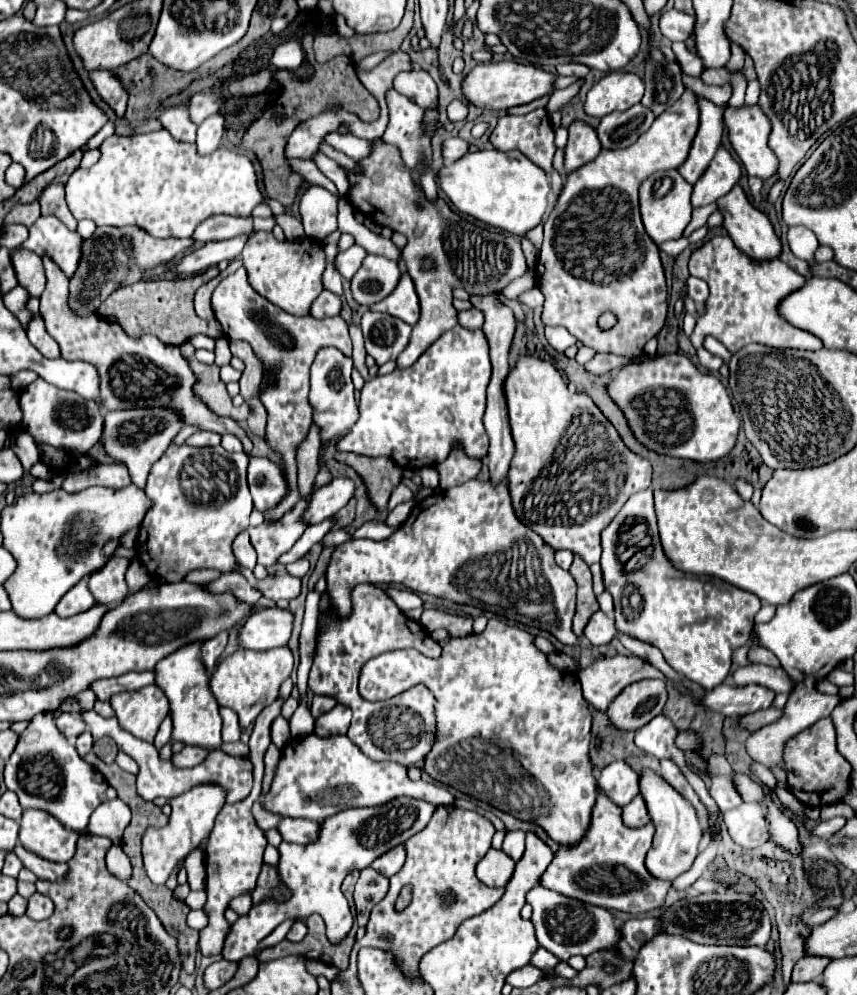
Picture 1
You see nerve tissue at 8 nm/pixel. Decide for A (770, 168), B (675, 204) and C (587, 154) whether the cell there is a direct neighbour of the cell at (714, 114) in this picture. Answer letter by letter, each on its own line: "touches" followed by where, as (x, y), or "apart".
A: touches (723, 118)
B: touches (684, 178)
C: apart

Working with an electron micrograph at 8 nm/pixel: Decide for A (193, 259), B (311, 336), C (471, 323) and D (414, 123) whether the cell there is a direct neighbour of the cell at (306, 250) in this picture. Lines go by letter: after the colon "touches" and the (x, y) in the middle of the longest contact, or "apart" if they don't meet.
A: touches (243, 246)
B: touches (267, 298)
C: apart
D: apart

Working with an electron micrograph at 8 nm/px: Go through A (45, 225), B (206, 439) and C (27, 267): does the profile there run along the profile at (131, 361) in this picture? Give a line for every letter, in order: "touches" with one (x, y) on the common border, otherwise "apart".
A: touches (56, 264)
B: touches (211, 431)
C: touches (45, 276)

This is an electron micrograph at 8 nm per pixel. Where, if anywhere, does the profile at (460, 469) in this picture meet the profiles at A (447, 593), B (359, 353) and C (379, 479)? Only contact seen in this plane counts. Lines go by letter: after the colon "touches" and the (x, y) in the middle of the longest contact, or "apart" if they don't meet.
A: touches (459, 484)
B: apart
C: apart

